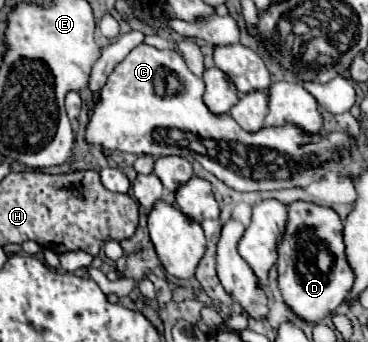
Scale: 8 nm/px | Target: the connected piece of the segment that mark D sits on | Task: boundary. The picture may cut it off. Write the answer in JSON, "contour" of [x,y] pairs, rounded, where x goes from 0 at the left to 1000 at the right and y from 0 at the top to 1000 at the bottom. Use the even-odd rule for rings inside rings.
{"contour":[[[842,591],[788,596],[783,602],[783,661],[755,725],[755,842],[761,860],[799,918],[799,930],[821,942],[870,942],[897,924],[946,865],[946,842],[957,842],[957,795],[946,795],[946,772],[935,772],[935,708],[929,708],[929,643],[902,608],[859,602]]]}

